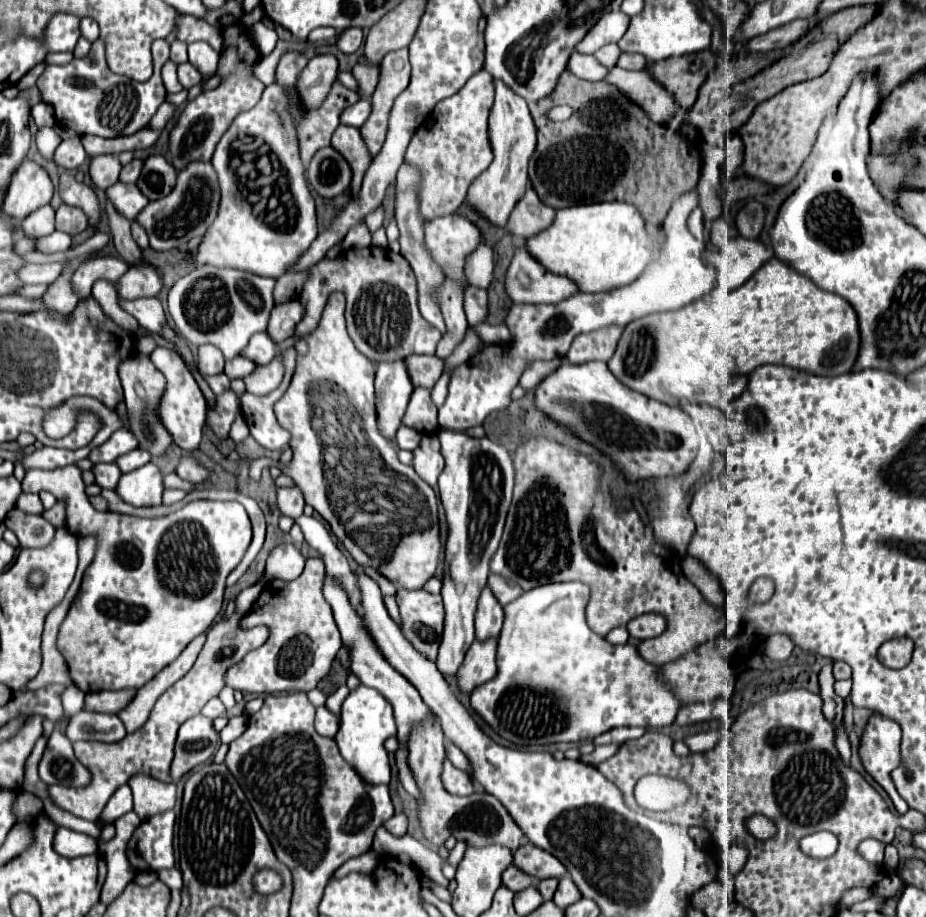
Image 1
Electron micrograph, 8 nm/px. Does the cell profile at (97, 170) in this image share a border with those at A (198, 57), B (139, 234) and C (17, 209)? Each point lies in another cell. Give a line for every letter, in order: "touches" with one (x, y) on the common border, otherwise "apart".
A: apart
B: apart
C: apart

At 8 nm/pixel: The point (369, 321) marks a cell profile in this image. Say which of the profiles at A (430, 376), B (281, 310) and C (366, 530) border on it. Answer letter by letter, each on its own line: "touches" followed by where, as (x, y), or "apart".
A: touches (419, 354)
B: touches (303, 315)
C: touches (345, 325)

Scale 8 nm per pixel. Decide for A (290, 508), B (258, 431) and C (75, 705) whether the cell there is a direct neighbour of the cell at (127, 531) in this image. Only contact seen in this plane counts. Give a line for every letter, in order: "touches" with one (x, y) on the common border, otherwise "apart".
A: apart
B: apart
C: touches (79, 689)

